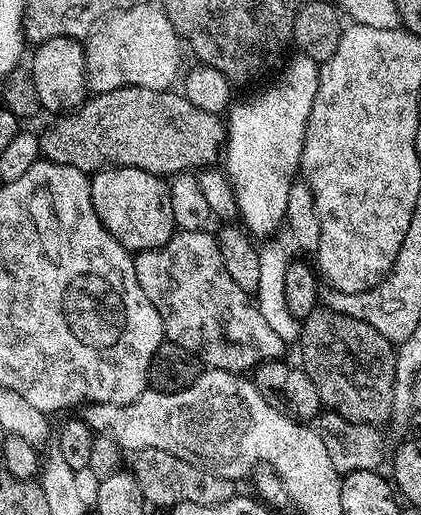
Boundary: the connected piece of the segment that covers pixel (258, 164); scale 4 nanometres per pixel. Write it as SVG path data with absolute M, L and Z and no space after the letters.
M301 53L294 57L287 67L282 67L283 75L268 90L244 102L236 101L225 114L225 173L235 193L242 225L248 235L259 240L274 235L271 233L284 225L289 188L300 173L305 128L313 96L317 96L320 63Z

